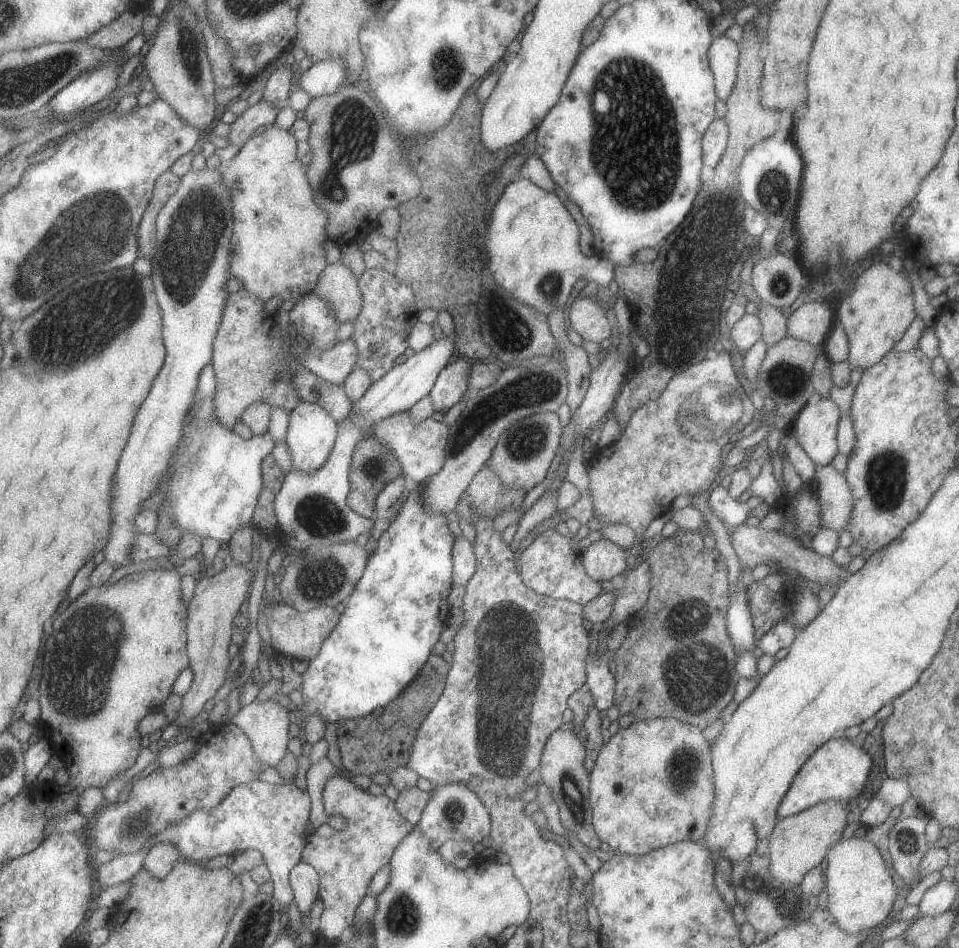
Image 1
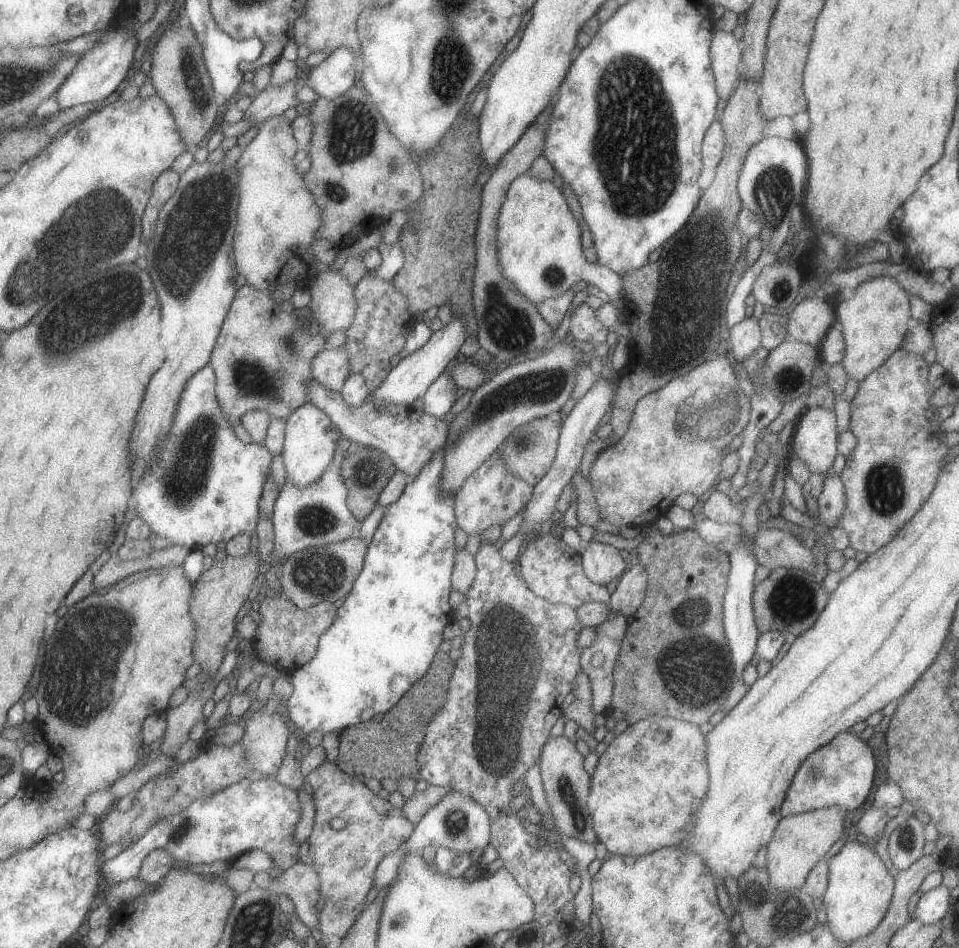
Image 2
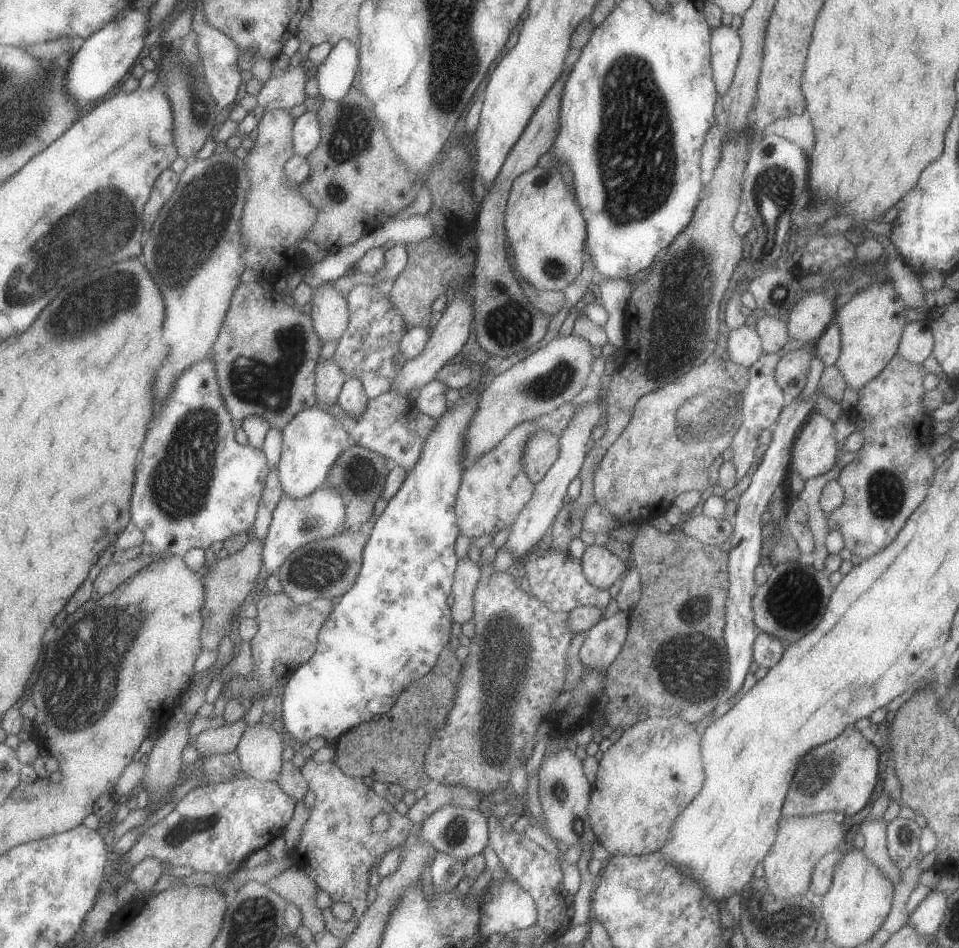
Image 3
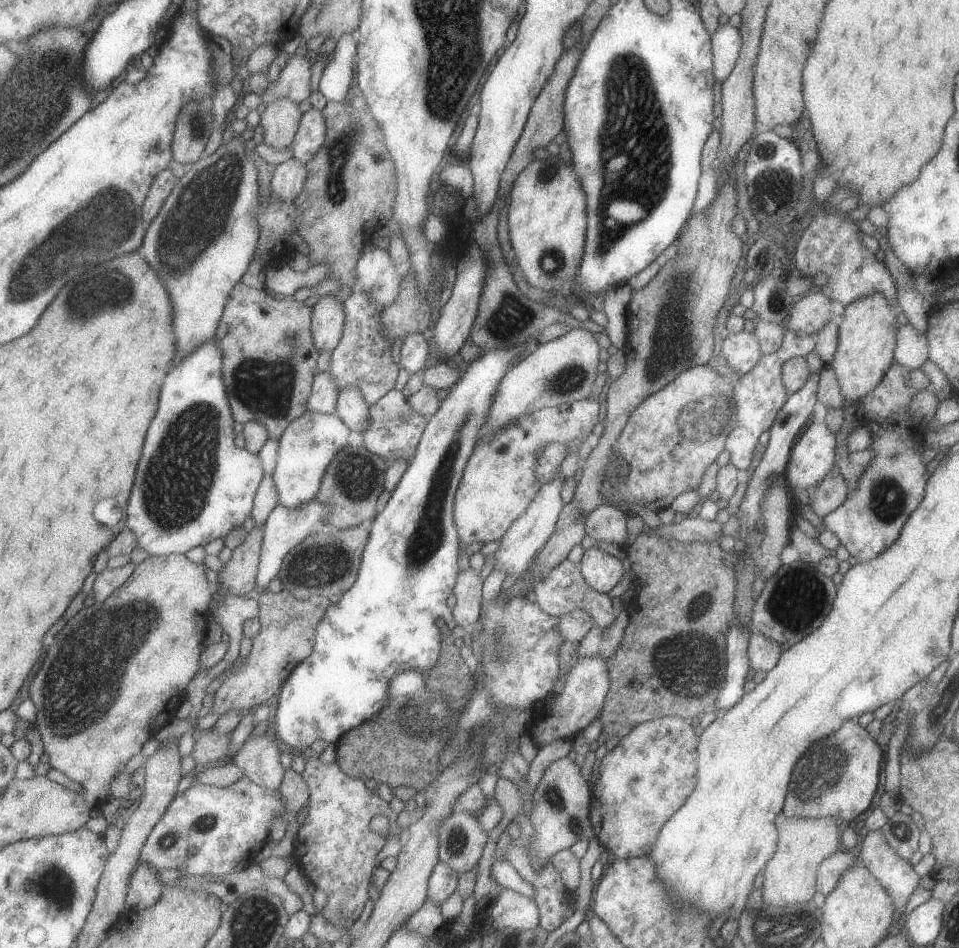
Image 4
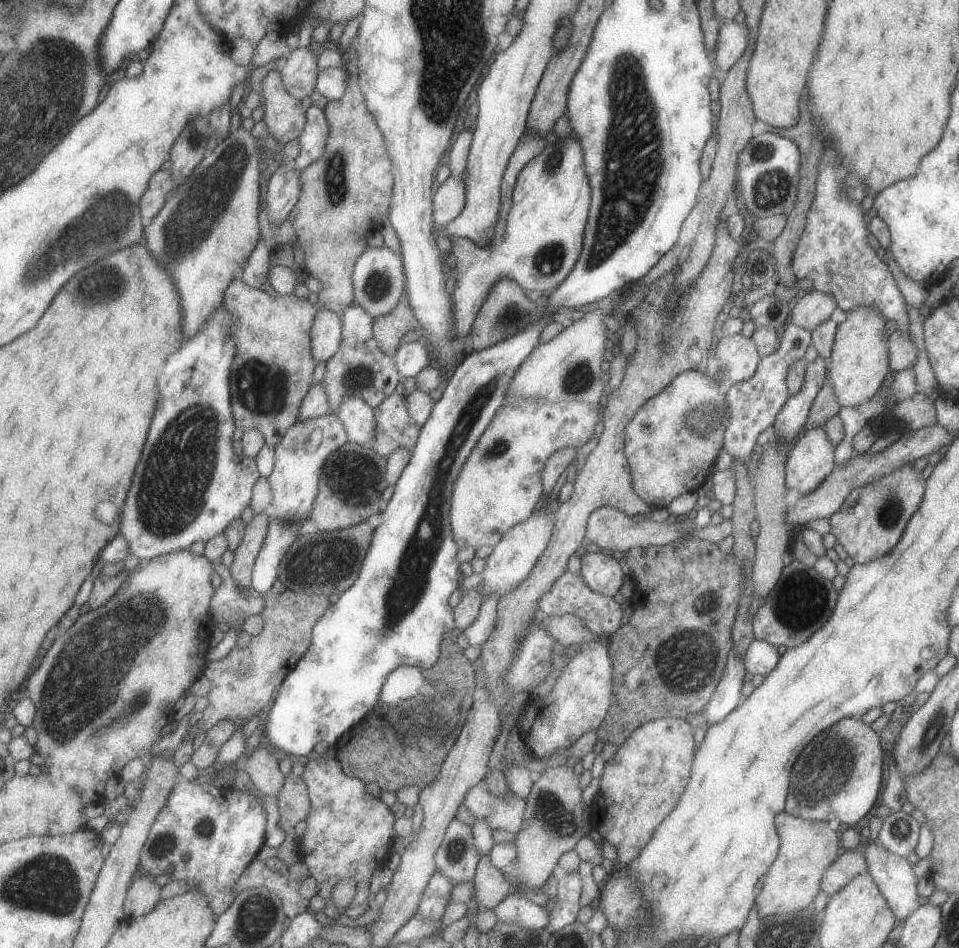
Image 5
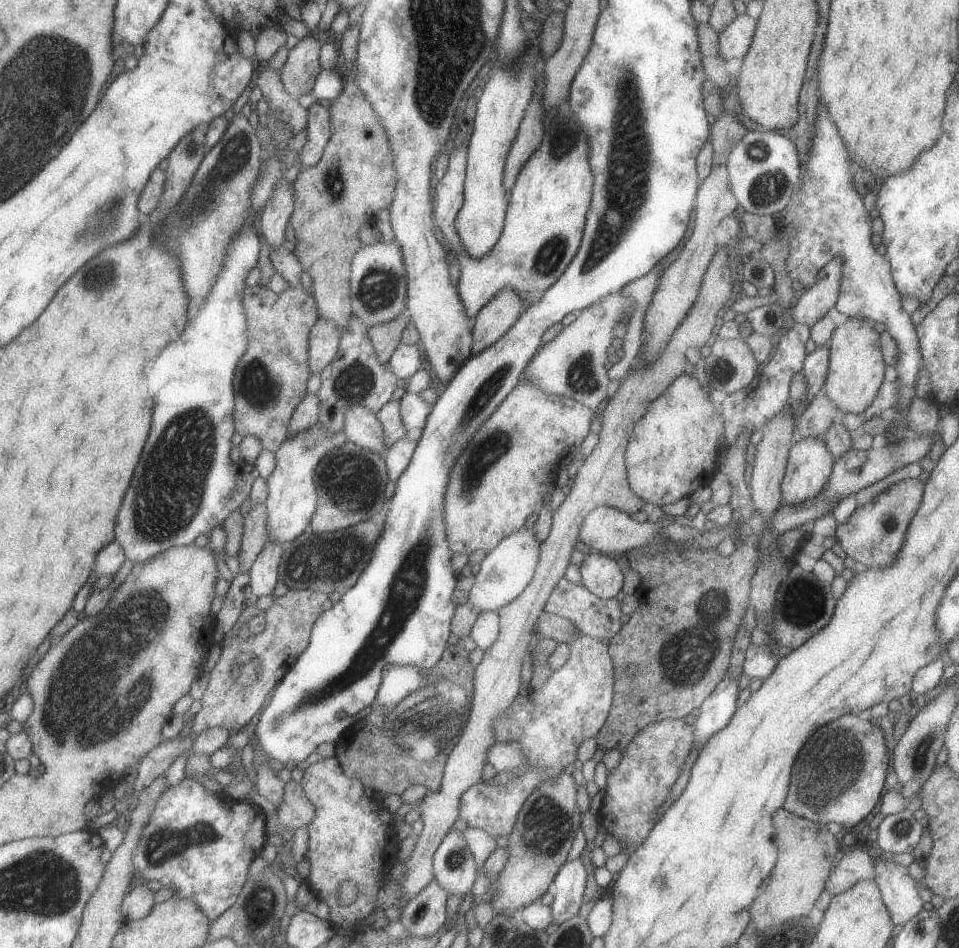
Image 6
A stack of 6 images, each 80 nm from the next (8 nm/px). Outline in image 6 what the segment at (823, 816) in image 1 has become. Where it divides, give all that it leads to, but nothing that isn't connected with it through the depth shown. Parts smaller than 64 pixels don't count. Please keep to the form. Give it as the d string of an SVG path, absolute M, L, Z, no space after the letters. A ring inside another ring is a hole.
M776 810L774 826L780 840L778 862L770 874L770 882L758 892L758 898L751 906L751 920L760 932L776 923L806 917L824 890L826 878L835 868L838 854L838 838L830 833L826 825L798 818L786 810Z

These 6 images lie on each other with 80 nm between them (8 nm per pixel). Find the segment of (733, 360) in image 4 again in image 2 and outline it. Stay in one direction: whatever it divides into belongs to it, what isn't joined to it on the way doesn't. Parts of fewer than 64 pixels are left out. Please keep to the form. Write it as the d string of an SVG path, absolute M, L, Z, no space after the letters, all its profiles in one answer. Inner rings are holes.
M746 317L730 328L729 348L736 360L742 362L761 346L761 330L754 317Z

